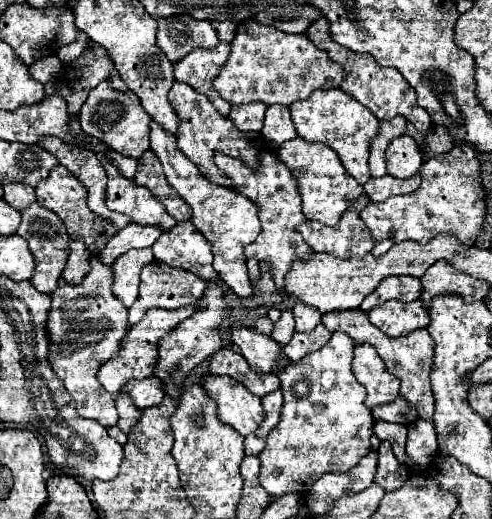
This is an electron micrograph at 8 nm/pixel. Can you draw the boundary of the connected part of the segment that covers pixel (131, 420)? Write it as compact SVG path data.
M119 393L115 397L115 407L119 411L119 423L117 425L121 427L123 433L129 433L139 423L143 409L139 409L127 393Z

